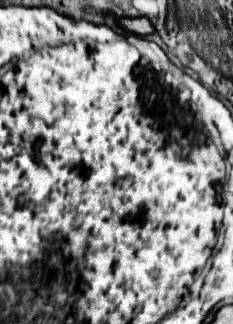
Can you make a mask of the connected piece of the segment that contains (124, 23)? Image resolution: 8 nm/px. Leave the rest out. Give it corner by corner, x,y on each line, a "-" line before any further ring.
119,18
117,20
119,28
129,32
129,34
137,34
137,36
145,36
153,32
153,26
147,18

